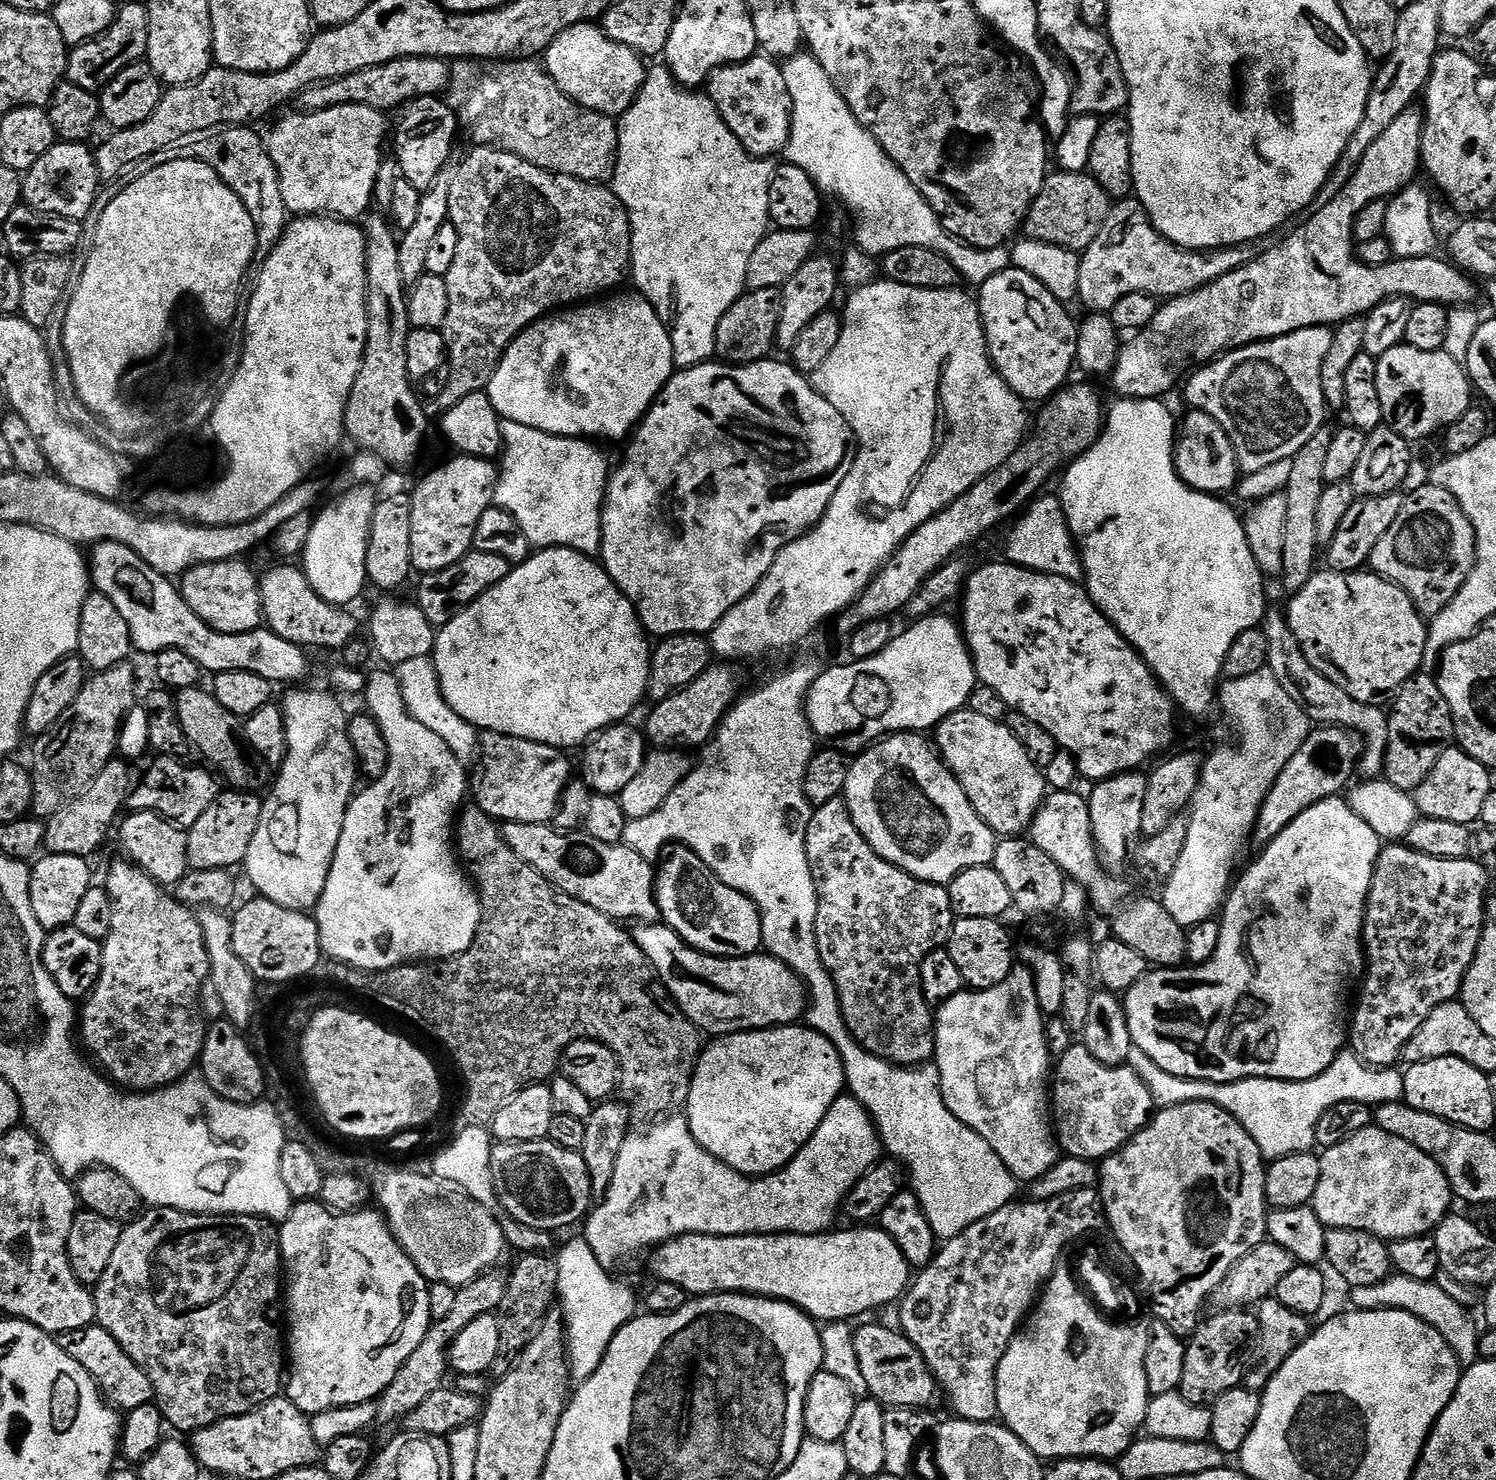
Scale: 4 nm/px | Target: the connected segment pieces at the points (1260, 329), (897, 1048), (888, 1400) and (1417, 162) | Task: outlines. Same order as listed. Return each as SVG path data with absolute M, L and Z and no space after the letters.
M1333 195L1329 199L1329 204L1325 206L1321 212L1316 212L1300 229L1297 230L1293 236L1288 236L1281 242L1277 248L1272 248L1269 252L1264 252L1257 255L1251 260L1249 264L1242 265L1238 270L1234 270L1230 274L1226 274L1222 278L1218 278L1214 282L1210 282L1205 288L1200 288L1197 292L1191 292L1185 296L1176 296L1173 300L1164 300L1163 303L1157 307L1154 318L1150 325L1150 331L1144 330L1139 334L1133 335L1132 340L1123 345L1120 351L1116 354L1116 367L1110 373L1110 379L1114 387L1120 391L1119 395L1124 398L1131 398L1133 400L1151 400L1153 398L1163 397L1163 392L1168 392L1172 388L1172 383L1175 382L1176 376L1168 369L1168 360L1172 360L1176 356L1176 352L1180 352L1184 348L1184 343L1189 344L1188 352L1194 359L1200 360L1196 362L1208 362L1213 358L1219 358L1225 352L1234 348L1244 348L1247 344L1256 344L1260 340L1273 340L1279 336L1285 336L1291 332L1297 332L1303 328L1323 328L1325 326L1339 326L1345 320L1354 320L1363 318L1384 300L1389 298L1403 298L1409 302L1417 304L1443 304L1445 306L1453 306L1452 304L1472 304L1476 300L1476 284L1477 281L1473 279L1469 273L1459 269L1455 264L1444 260L1432 260L1433 258L1423 259L1393 259L1391 264L1378 264L1371 265L1361 262L1359 259L1354 258L1354 237L1352 234L1352 226L1354 223L1353 216L1344 216L1344 208L1348 208L1348 200L1339 200L1338 197Z
M843 799L834 802L826 802L826 806L815 809L808 823L806 830L806 854L810 862L812 877L816 883L816 897L818 898L818 914L816 915L816 941L818 942L818 954L826 966L826 970L832 975L834 986L838 990L838 1002L844 1015L846 1026L850 1030L852 1037L857 1040L870 1054L882 1058L886 1062L897 1066L924 1066L936 1055L936 1026L934 1023L934 1012L924 1000L922 994L922 982L920 981L920 967L922 962L931 952L943 949L948 943L952 926L954 923L954 913L950 906L950 894L943 884L931 884L925 880L914 878L908 872L903 872L900 868L895 868L890 862L883 858L869 846L866 838L854 826L854 822L848 813L848 806Z
M864 1324L860 1329L855 1329L854 1351L862 1376L866 1378L867 1395L888 1408L931 1409L936 1396L941 1395L940 1386L914 1342L910 1342L903 1332L892 1328L884 1324Z
M1409 110L1403 112L1390 126L1386 126L1384 133L1380 135L1374 143L1367 145L1363 150L1364 157L1360 160L1360 165L1356 168L1356 173L1349 178L1348 184L1344 184L1339 191L1343 196L1372 196L1376 200L1391 198L1396 193L1403 191L1417 178L1416 171L1419 173L1422 168L1422 157L1420 155L1420 138L1422 135L1422 116L1419 111Z

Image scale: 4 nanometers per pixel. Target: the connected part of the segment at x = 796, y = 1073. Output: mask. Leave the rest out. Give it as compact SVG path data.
M811 1028L736 1032L703 1049L686 1097L688 1128L702 1150L735 1172L769 1176L806 1146L845 1088L838 1050Z

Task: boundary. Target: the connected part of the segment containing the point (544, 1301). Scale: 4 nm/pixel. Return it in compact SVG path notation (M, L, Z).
M524 1256L512 1268L512 1277L507 1277L502 1306L495 1313L500 1335L500 1351L518 1354L527 1346L532 1333L540 1327L544 1316L553 1309L558 1300L558 1266L549 1256Z

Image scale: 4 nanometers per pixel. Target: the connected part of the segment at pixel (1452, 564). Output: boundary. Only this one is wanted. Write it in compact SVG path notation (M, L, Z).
M1425 482L1421 488L1404 496L1404 505L1402 510L1398 510L1398 518L1394 518L1394 526L1390 526L1386 534L1382 534L1382 538L1374 546L1370 561L1371 571L1383 580L1397 584L1425 618L1437 616L1456 597L1475 567L1476 531L1470 518L1464 513L1454 494L1431 482Z

